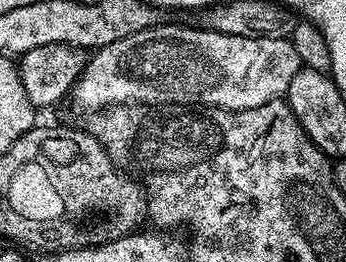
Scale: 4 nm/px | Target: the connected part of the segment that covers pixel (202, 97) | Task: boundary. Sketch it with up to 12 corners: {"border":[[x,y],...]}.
{"border":[[158,23],[96,50],[71,101],[247,111],[289,37]]}

